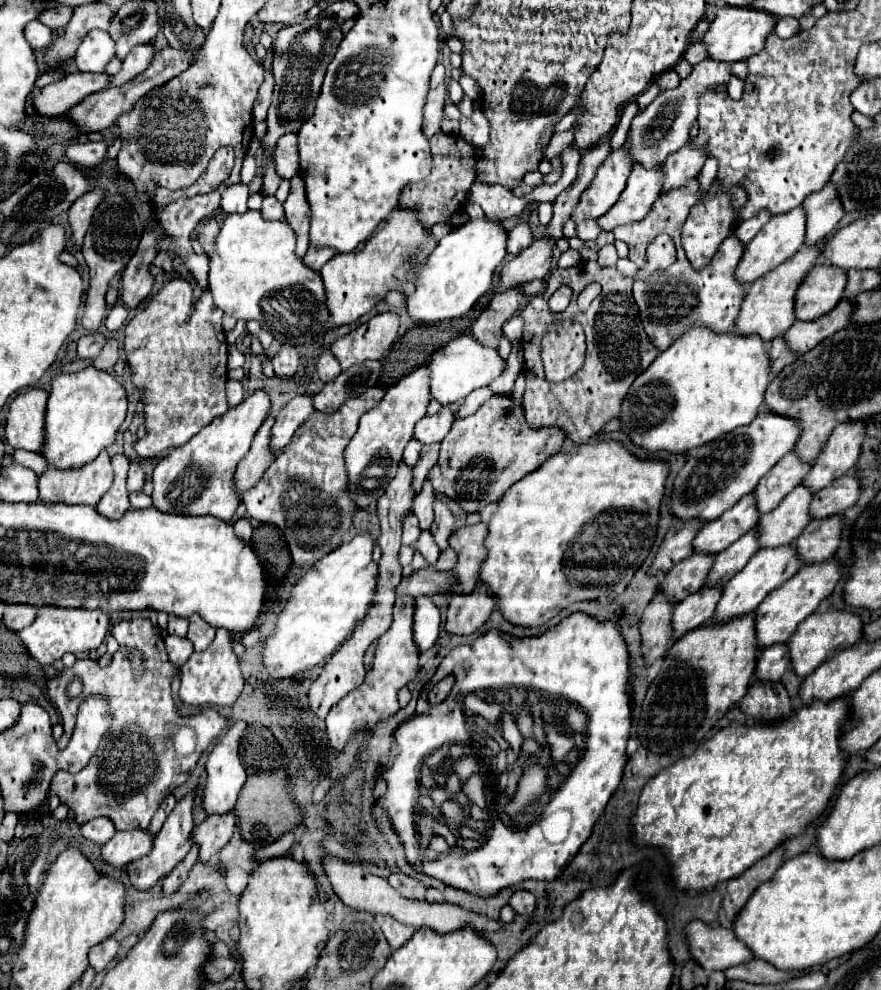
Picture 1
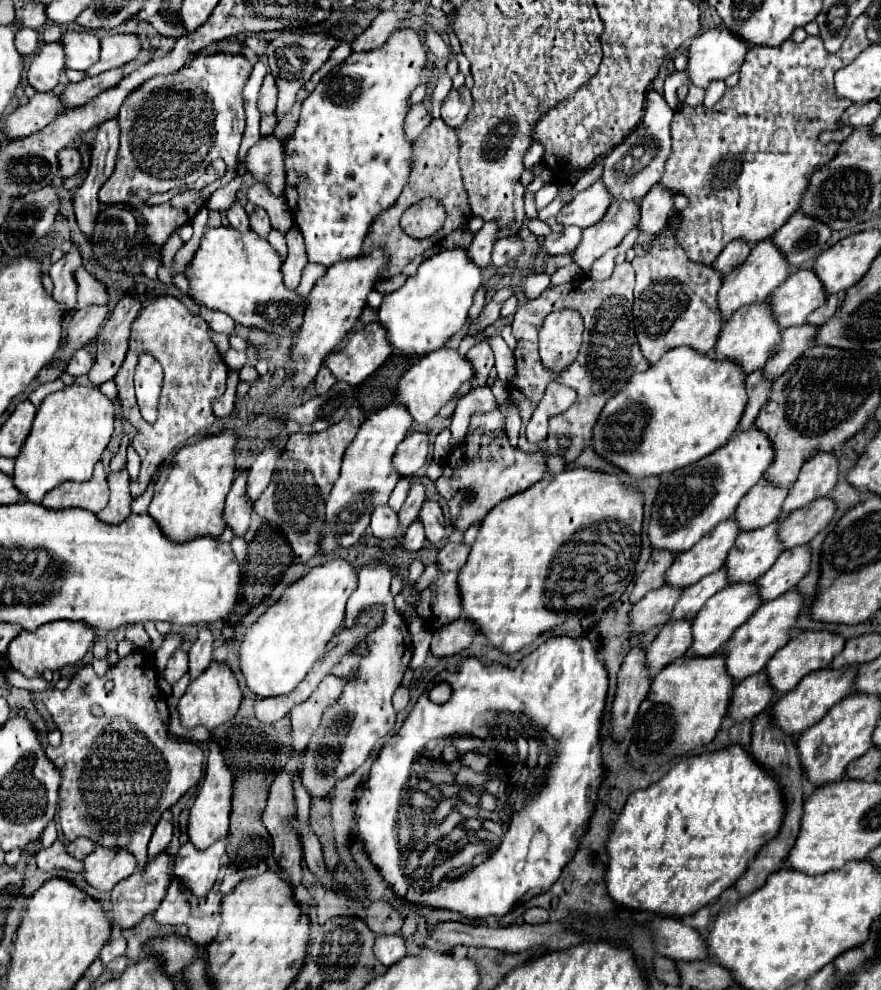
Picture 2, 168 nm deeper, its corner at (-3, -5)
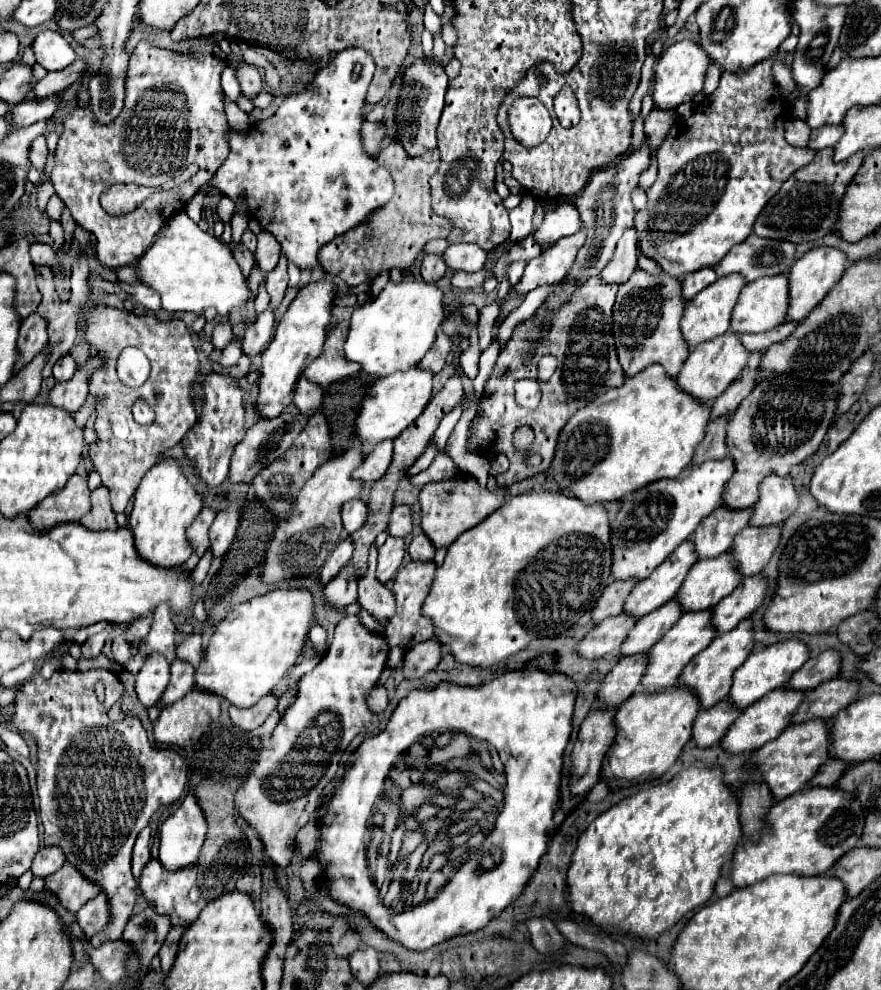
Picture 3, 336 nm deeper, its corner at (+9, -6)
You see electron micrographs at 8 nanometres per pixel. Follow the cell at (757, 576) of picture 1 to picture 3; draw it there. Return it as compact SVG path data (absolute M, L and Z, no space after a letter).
M710 611L684 613L678 619L678 623L670 631L666 631L664 637L648 651L648 665L646 665L646 671L640 681L640 691L656 693L656 691L664 691L666 687L676 685L676 679L682 673L682 669L692 661L694 655L698 655L704 647L708 647L708 643L712 641L714 635L716 635L716 631L710 625Z

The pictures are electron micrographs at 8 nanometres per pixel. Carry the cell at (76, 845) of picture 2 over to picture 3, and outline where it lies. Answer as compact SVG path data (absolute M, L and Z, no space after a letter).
M42 847L34 861L32 861L32 867L30 871L34 873L34 877L46 877L54 871L58 871L64 863L64 853L60 851L60 847Z

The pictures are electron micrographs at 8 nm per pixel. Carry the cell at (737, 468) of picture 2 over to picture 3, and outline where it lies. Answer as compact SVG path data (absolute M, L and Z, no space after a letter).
M730 459L706 461L686 467L676 479L654 481L626 499L612 521L612 579L642 581L646 579L680 543L684 543L700 521L722 505L722 493L734 473Z

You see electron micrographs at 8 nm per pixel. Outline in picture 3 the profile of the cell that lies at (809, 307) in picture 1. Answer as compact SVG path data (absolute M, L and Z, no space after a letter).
M776 275L776 277L756 279L742 287L736 307L732 309L730 331L732 333L762 333L762 331L774 329L776 325L784 321L786 311L788 311L788 277Z

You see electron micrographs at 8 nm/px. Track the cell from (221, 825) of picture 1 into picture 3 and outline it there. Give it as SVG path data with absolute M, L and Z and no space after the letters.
M150 859L138 877L142 897L156 909L158 915L168 915L174 907L174 897L186 897L194 885L196 865L168 873L156 859Z

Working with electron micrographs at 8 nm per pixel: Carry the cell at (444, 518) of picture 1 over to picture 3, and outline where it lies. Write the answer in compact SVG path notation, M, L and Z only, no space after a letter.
M394 505L388 519L388 533L392 537L406 537L412 533L412 513L406 505Z

